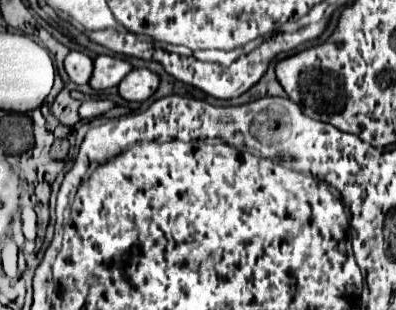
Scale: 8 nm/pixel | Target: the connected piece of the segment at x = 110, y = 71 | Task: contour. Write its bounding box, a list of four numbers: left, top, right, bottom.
[89,55,133,91]

